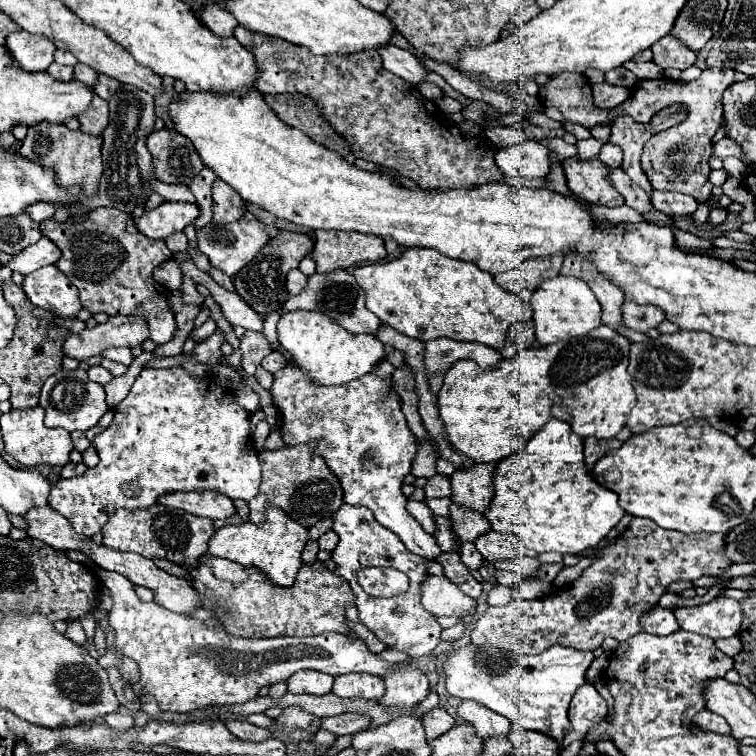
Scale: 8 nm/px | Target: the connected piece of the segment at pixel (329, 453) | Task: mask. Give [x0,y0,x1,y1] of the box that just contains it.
[271,364,441,560]

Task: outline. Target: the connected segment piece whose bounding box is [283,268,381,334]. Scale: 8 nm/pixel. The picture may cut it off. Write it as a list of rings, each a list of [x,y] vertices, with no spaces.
[[[337,268],[329,274],[319,274],[315,272],[313,276],[309,276],[309,284],[307,288],[299,294],[299,296],[291,296],[285,306],[283,306],[283,312],[289,312],[289,310],[315,310],[315,312],[321,312],[321,314],[327,314],[329,318],[333,318],[335,322],[339,322],[345,330],[357,334],[357,332],[365,332],[365,334],[373,334],[377,328],[379,328],[379,318],[375,314],[371,314],[367,308],[365,308],[365,298],[361,298],[361,288],[359,284],[355,282],[355,278],[351,274],[347,274],[347,270],[343,268]]]

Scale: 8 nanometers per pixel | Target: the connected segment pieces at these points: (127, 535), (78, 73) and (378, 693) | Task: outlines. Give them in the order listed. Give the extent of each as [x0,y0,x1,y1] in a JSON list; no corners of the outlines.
[[103,504,215,566],[75,64,99,86],[333,674,383,700]]

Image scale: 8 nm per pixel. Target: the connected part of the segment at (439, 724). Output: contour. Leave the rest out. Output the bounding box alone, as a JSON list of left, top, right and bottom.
[421,706,455,740]

